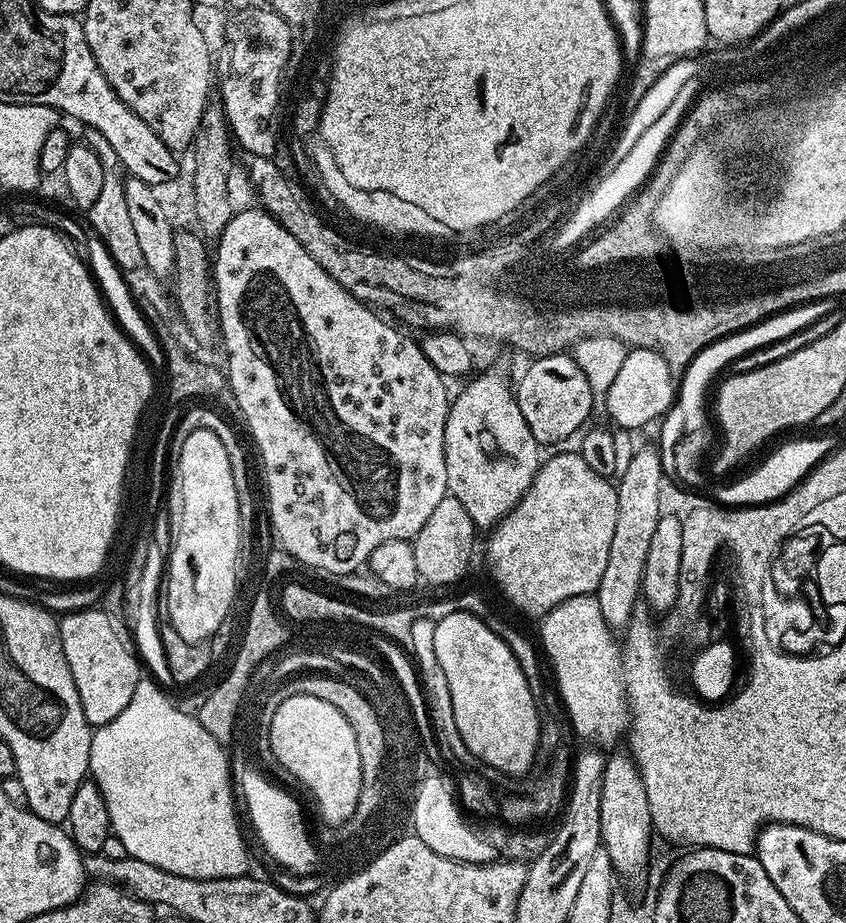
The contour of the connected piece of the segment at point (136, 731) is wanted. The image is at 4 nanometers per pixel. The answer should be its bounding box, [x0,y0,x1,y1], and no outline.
[88,678,249,880]

